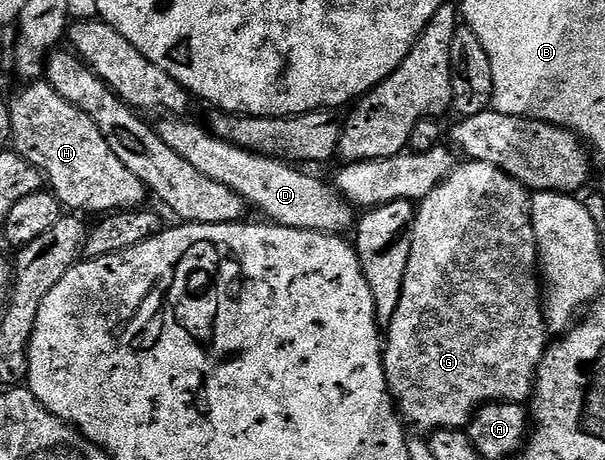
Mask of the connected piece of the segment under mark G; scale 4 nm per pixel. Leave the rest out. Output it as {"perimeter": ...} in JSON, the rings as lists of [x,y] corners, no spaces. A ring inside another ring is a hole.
{"perimeter":[[[465,160],[457,164],[445,181],[438,183],[430,195],[426,195],[416,205],[416,218],[412,224],[412,250],[410,263],[406,267],[406,279],[402,300],[394,319],[386,327],[386,340],[383,342],[384,374],[388,380],[388,392],[403,420],[409,426],[417,425],[420,429],[464,429],[472,420],[477,409],[489,401],[514,401],[524,403],[532,396],[536,383],[536,369],[544,357],[544,351],[550,344],[548,325],[544,321],[542,304],[542,281],[538,276],[538,254],[536,236],[532,222],[532,198],[529,190],[518,183],[506,171],[490,163]]]}

